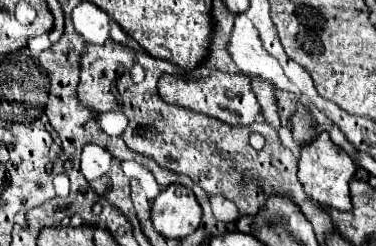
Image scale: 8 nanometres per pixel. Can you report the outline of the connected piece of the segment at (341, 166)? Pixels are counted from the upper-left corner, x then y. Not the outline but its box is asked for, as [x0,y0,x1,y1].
[299,133,355,211]

